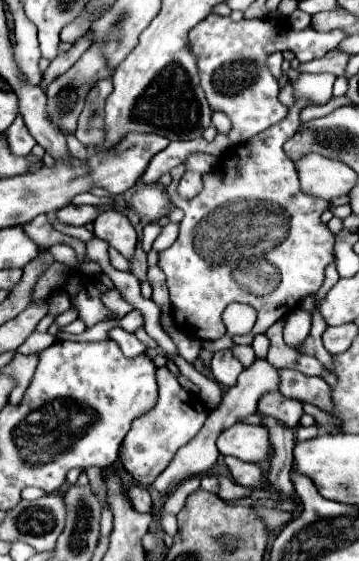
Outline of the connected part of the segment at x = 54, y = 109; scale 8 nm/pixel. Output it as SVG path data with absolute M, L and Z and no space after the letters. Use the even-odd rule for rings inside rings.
M89 47L87 53L81 55L81 59L63 75L55 77L49 87L47 87L47 113L49 119L61 129L61 131L69 131L73 133L77 127L77 117L83 111L85 105L85 97L91 91L91 87L99 81L99 79L111 79L113 71L111 67L107 67L107 63L103 63L103 53L99 51L99 47Z

